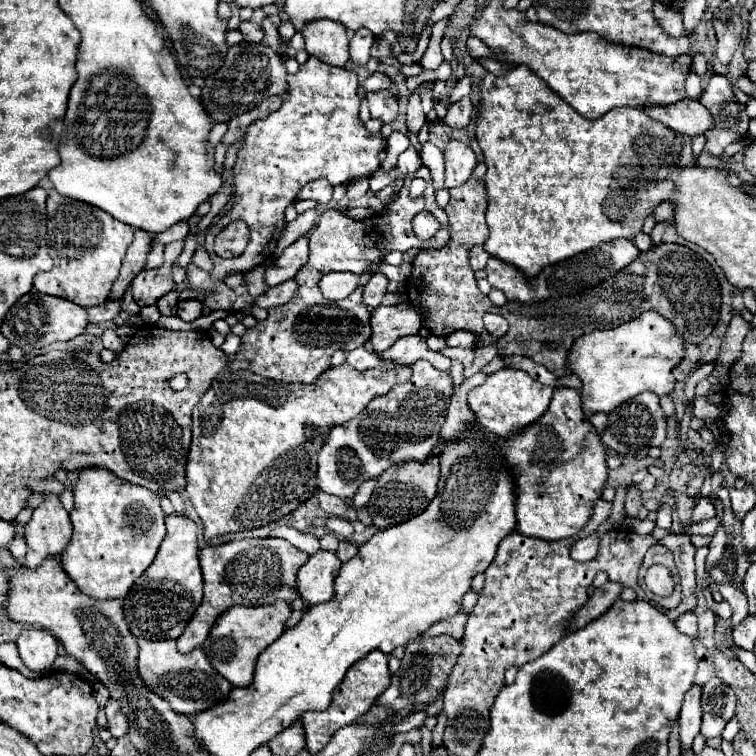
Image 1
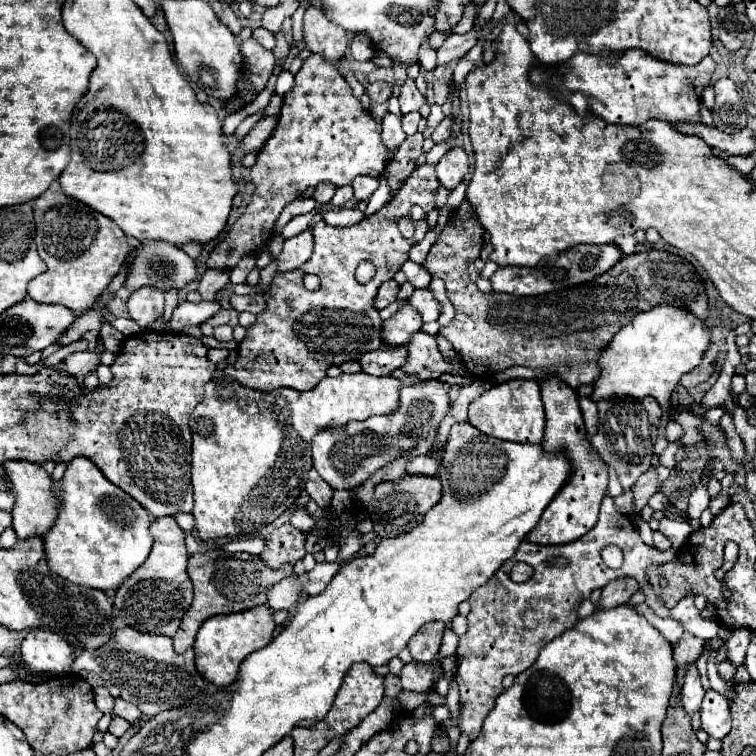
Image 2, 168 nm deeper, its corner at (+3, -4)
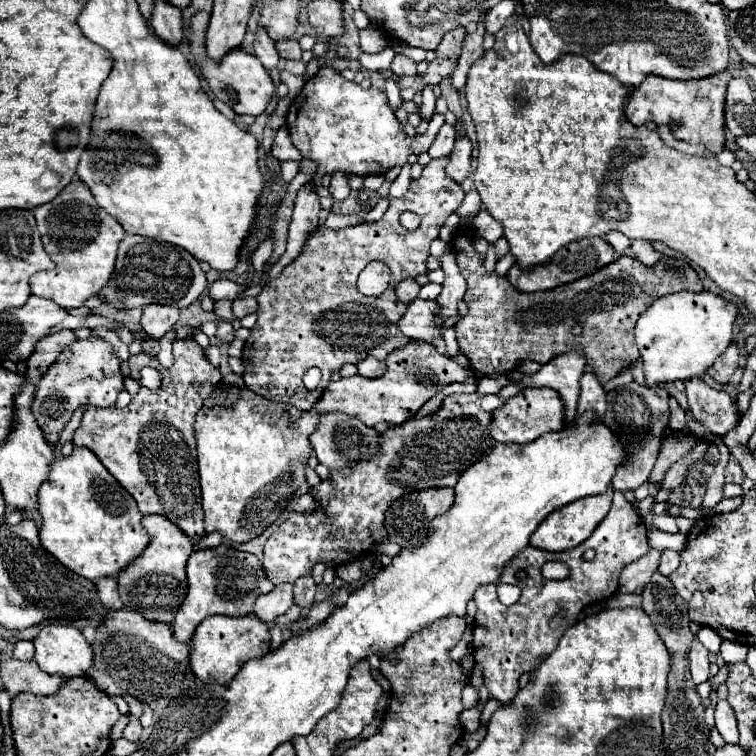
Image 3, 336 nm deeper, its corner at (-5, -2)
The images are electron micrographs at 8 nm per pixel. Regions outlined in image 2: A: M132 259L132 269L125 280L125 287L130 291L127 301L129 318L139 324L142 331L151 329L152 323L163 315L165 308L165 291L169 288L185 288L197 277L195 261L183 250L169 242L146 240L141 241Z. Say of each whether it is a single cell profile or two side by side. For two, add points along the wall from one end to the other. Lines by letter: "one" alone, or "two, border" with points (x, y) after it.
A: two, border (130, 291), (141, 286), (156, 286), (164, 291)

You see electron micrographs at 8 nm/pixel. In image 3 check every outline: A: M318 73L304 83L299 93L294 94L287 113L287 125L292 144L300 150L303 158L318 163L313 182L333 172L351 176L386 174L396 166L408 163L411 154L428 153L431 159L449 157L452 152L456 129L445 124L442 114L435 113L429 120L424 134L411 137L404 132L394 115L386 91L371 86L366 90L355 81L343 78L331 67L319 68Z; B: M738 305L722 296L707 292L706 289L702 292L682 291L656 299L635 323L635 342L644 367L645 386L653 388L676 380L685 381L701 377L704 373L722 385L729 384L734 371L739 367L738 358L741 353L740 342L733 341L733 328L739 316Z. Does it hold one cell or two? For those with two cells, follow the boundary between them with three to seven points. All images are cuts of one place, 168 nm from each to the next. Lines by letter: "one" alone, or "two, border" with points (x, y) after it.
A: two, border (444, 123), (439, 128), (427, 152)
B: two, border (733, 341), (718, 357), (705, 372)

